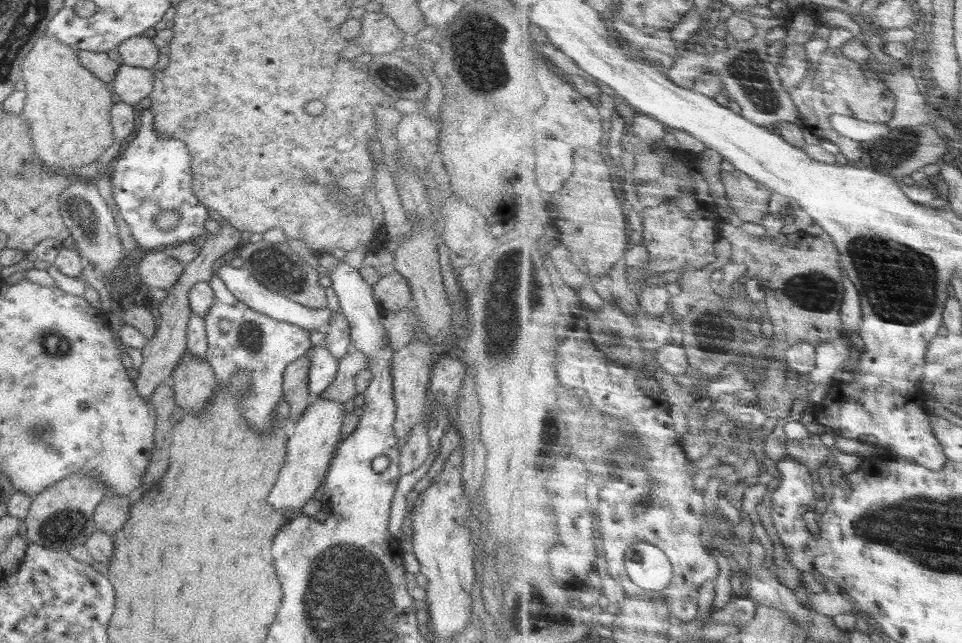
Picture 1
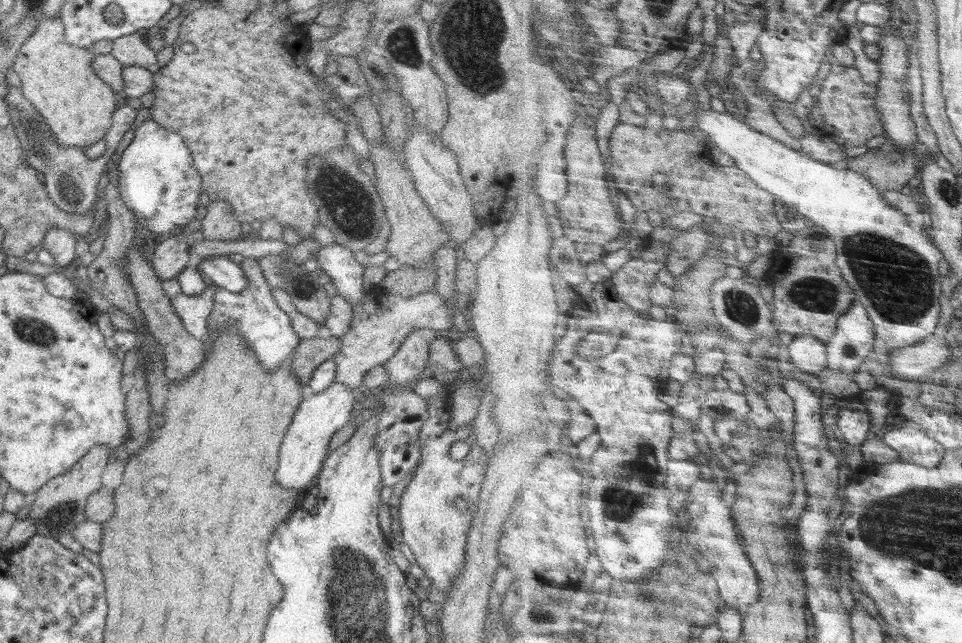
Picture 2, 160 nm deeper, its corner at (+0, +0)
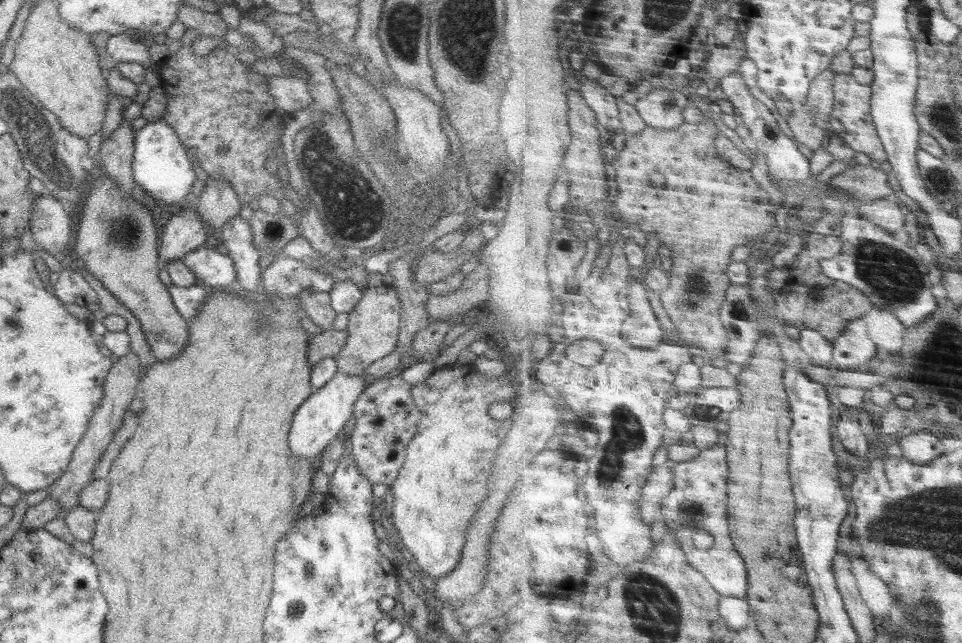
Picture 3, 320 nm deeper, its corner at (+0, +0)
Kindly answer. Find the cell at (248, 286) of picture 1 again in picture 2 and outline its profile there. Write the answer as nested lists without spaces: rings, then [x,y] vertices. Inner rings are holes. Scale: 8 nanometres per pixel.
[[[227,256],[208,257],[197,263],[200,264],[199,270],[208,276],[213,284],[224,290],[242,292],[248,286],[247,273]]]

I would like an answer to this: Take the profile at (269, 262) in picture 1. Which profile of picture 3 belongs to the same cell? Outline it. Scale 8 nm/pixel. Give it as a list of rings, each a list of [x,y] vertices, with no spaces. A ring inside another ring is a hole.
[[[306,287],[296,296],[302,313],[322,329],[332,329],[337,312],[332,308],[329,293],[316,288]]]

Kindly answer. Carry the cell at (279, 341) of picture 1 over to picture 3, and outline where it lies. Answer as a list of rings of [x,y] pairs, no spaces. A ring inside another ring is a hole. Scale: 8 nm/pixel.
[[[238,214],[234,218],[227,220],[221,226],[221,229],[218,230],[216,234],[216,239],[222,242],[228,249],[227,256],[233,261],[233,266],[237,272],[237,285],[253,293],[256,292],[256,290],[260,291],[263,268],[259,266],[259,259],[262,254],[253,246],[253,236],[249,223]]]

